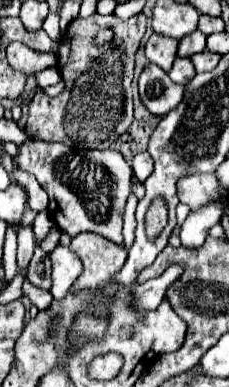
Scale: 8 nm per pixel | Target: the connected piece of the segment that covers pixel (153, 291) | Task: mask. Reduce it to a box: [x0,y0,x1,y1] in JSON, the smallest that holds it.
[134,265,184,311]

